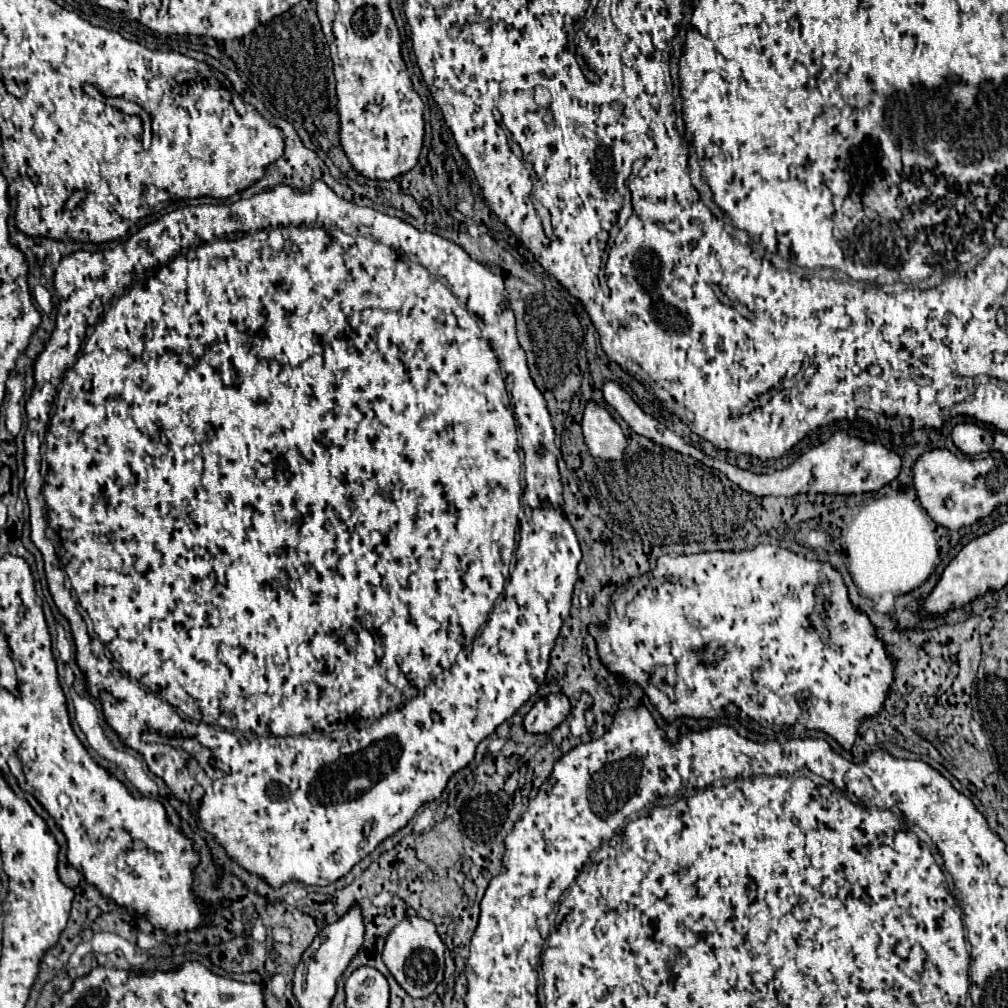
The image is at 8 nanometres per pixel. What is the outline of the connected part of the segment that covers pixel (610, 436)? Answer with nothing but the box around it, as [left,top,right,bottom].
[582,400,626,460]

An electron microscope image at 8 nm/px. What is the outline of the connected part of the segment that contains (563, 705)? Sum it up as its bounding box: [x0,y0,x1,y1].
[524,694,570,734]

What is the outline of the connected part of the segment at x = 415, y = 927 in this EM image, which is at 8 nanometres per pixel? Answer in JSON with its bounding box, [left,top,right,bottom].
[382,916,444,998]

